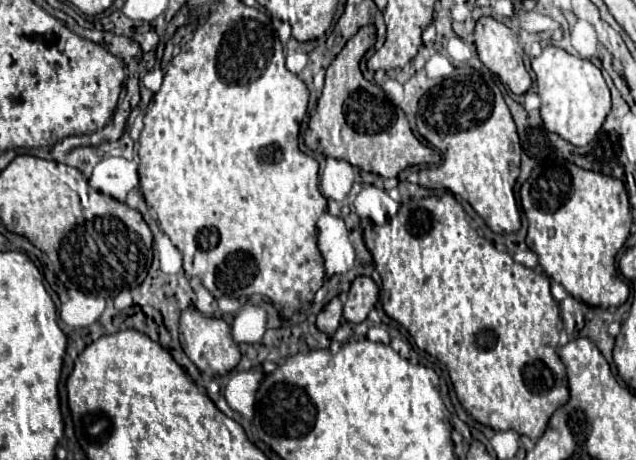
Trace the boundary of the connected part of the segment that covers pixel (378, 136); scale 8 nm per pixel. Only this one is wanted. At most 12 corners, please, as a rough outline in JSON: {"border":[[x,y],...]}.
{"border":[[363,26],[329,64],[313,152],[395,178],[439,152],[359,70]]}

